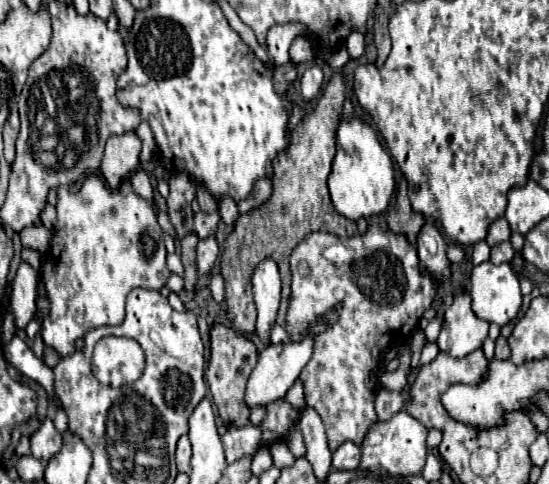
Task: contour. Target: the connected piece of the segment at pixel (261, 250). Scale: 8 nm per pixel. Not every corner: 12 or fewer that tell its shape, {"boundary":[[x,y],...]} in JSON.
{"boundary":[[336,72],[274,162],[274,192],[220,256],[228,316],[254,328],[248,262],[280,266],[316,230],[354,236],[326,178],[350,94]]}

